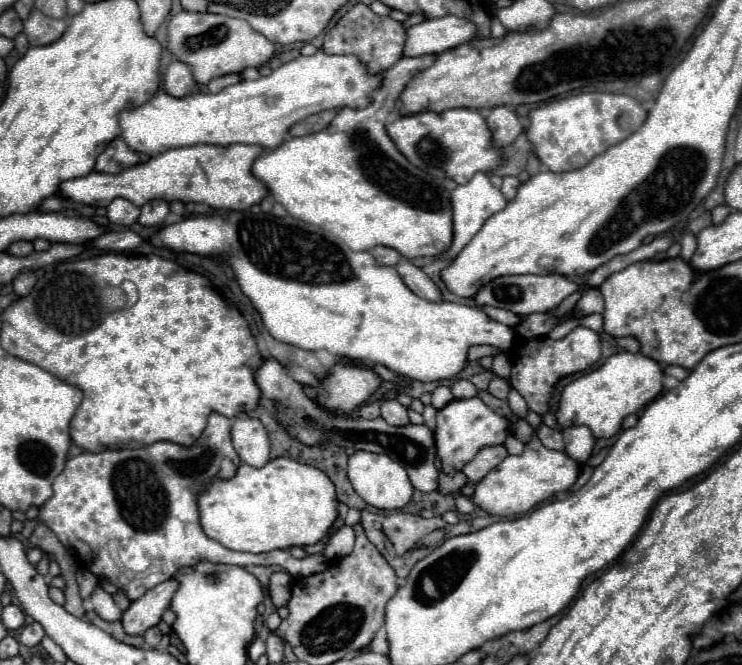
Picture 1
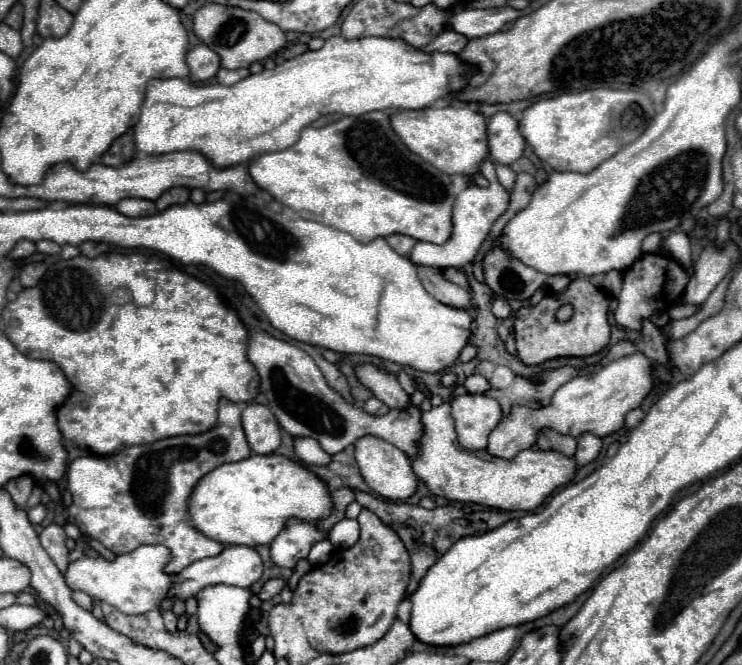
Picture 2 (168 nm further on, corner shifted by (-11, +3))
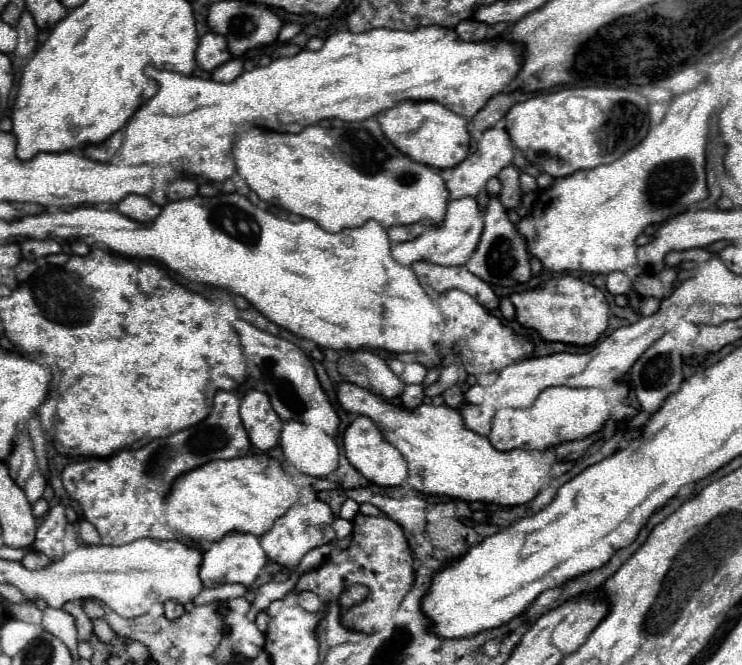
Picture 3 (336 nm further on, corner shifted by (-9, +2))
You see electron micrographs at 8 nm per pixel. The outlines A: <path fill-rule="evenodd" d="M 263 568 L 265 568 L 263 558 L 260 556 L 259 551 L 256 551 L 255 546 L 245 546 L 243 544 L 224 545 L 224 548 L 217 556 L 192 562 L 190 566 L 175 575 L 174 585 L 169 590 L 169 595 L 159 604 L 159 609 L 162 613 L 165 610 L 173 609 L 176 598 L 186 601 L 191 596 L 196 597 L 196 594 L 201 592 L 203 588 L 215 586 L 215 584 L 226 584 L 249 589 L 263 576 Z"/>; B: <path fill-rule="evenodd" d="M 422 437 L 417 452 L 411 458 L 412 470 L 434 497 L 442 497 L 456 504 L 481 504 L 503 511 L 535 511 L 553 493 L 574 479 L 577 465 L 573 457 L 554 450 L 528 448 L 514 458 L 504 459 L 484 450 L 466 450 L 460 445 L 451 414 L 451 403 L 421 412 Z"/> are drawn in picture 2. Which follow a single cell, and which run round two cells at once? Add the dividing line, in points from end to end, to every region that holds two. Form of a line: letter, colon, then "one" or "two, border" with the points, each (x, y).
A: one
B: one

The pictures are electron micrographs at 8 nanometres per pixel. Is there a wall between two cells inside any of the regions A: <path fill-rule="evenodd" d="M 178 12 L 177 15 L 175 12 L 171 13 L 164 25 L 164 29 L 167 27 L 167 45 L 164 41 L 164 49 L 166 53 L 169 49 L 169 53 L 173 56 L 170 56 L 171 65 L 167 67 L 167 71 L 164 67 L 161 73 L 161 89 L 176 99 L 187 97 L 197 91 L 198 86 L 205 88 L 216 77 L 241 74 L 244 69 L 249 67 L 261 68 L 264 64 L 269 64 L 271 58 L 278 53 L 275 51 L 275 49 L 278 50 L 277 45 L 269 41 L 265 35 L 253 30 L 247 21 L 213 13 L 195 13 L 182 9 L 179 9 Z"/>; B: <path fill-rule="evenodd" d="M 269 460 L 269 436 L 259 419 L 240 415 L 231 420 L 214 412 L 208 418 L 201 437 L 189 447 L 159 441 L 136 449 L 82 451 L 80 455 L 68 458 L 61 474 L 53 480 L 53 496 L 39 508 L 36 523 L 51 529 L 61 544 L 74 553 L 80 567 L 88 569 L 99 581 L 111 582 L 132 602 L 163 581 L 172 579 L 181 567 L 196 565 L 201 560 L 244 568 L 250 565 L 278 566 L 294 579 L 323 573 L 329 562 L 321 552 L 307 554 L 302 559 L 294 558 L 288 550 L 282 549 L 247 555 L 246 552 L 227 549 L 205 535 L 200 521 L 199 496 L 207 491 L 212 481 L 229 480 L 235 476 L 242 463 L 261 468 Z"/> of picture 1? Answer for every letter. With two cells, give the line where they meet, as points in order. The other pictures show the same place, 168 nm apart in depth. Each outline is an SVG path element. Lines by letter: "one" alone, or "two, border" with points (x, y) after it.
A: two, border (171, 59), (184, 62), (190, 68), (192, 78), (198, 85)
B: two, border (232, 420), (230, 429), (231, 444), (242, 462)

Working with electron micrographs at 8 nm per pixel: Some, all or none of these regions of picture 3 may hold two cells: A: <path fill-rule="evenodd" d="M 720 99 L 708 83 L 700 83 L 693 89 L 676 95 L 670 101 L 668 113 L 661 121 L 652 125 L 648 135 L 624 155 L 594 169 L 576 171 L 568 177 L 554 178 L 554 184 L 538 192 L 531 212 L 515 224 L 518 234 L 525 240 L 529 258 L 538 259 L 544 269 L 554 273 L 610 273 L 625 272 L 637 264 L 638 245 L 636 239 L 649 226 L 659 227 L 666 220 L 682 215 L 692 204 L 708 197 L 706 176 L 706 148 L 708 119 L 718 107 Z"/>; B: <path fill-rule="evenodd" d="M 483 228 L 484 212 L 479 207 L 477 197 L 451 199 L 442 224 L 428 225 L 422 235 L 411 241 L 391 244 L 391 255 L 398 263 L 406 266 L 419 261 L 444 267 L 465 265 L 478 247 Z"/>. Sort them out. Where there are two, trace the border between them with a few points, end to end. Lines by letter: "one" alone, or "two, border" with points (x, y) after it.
A: one
B: one

